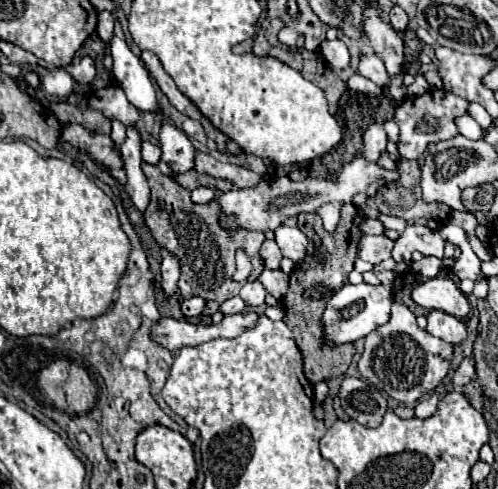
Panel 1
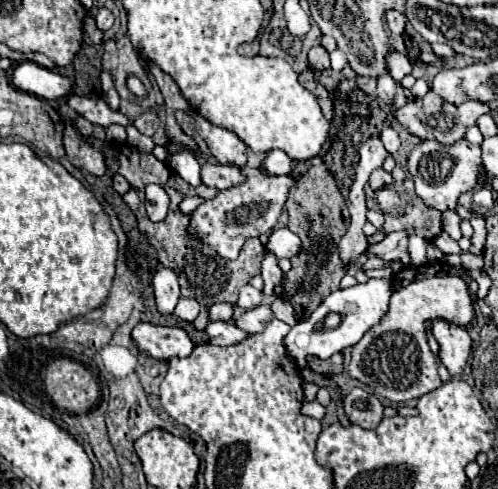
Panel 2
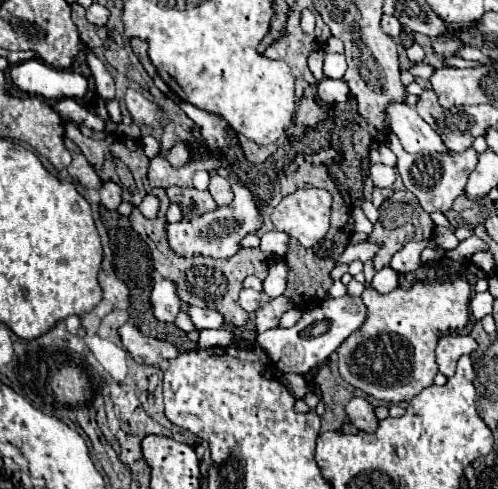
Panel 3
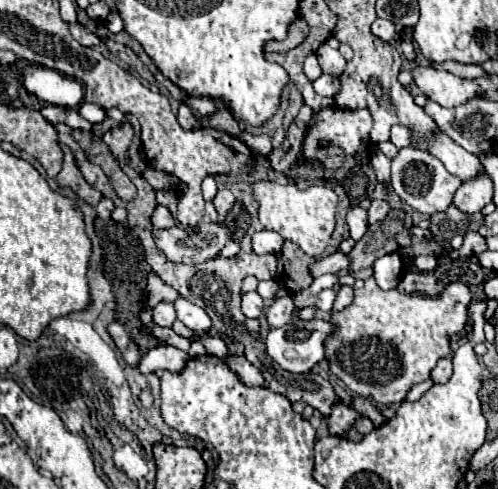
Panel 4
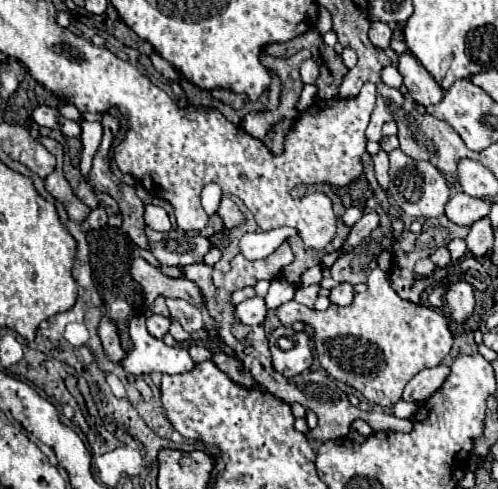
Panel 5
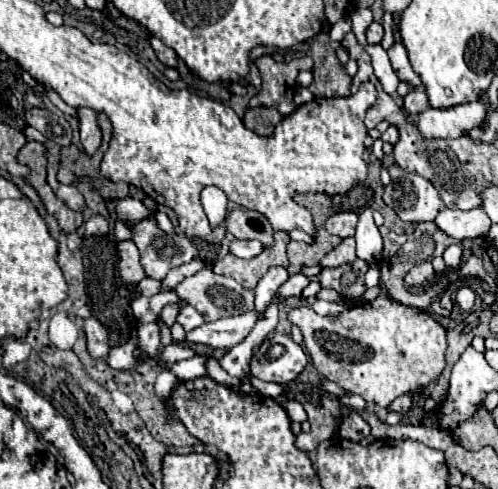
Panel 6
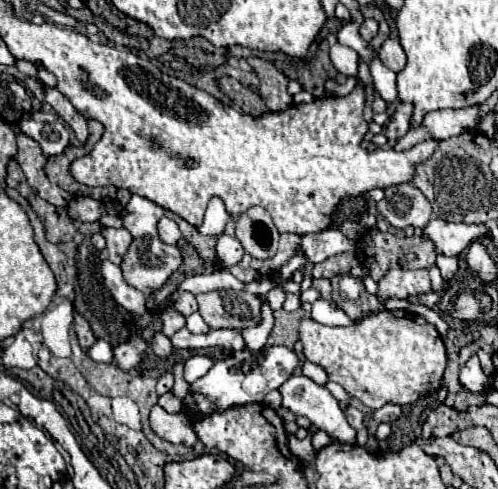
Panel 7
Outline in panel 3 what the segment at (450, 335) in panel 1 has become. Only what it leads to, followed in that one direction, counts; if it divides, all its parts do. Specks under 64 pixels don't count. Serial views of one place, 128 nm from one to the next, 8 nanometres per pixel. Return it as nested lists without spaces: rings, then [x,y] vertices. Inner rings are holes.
[[[444,336],[438,342],[436,356],[438,356],[438,366],[440,372],[450,378],[456,370],[456,360],[462,354],[472,354],[478,350],[478,342],[470,336]]]

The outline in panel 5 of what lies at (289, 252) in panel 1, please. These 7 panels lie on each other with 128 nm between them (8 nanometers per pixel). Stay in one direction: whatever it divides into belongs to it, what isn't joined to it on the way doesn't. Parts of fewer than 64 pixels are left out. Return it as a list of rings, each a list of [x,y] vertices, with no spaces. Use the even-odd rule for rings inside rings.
[[[282,226],[276,230],[268,230],[268,232],[252,232],[252,234],[244,234],[240,238],[240,254],[246,260],[262,260],[266,256],[270,256],[286,238],[294,236],[296,230]]]

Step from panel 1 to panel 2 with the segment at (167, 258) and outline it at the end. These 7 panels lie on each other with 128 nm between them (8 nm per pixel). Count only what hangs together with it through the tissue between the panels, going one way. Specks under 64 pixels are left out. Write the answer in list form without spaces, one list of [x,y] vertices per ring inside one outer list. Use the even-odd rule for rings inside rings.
[[[160,268],[154,274],[152,286],[154,286],[154,298],[156,298],[158,312],[160,314],[172,314],[176,304],[178,304],[178,298],[180,298],[178,276],[168,268]]]

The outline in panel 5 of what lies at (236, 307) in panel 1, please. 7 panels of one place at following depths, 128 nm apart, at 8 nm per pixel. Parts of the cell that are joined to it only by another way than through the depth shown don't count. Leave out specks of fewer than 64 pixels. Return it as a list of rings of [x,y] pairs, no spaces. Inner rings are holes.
[[[166,298],[166,306],[170,310],[172,320],[178,320],[186,332],[192,334],[196,330],[202,330],[204,314],[200,312],[200,308],[196,308],[194,304],[190,304],[186,300],[180,300],[180,298]]]

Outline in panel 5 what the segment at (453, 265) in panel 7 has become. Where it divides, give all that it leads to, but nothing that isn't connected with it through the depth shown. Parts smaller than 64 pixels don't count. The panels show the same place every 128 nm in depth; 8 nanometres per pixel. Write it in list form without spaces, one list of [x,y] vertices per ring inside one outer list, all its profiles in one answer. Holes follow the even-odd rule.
[[[456,238],[456,240],[452,240],[448,246],[446,246],[448,250],[450,250],[450,256],[452,256],[452,260],[460,260],[464,254],[466,254],[466,242],[464,240],[460,240],[460,238]]]

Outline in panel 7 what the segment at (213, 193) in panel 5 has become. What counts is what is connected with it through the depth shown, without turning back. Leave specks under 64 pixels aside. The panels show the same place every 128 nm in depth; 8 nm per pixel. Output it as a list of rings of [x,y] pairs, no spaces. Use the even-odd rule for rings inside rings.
[[[212,198],[204,214],[204,220],[196,230],[202,236],[220,236],[224,232],[226,222],[228,222],[228,212],[224,208],[224,202],[220,198]]]

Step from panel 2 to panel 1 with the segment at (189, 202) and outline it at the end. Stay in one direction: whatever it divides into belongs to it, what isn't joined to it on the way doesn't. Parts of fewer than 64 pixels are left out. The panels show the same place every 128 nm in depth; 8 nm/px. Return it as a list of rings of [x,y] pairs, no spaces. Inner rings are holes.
[[[196,188],[196,190],[192,190],[192,202],[194,202],[194,204],[206,204],[206,202],[210,202],[214,196],[216,196],[216,192],[210,190],[210,188]]]

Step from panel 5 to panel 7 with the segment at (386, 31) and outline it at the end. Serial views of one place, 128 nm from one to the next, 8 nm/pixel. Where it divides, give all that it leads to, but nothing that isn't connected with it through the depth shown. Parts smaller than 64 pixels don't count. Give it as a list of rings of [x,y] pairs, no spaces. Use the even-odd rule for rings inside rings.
[[[364,20],[362,22],[362,26],[360,26],[360,36],[368,42],[368,40],[372,40],[374,36],[376,36],[376,32],[378,32],[378,22],[376,20]]]

